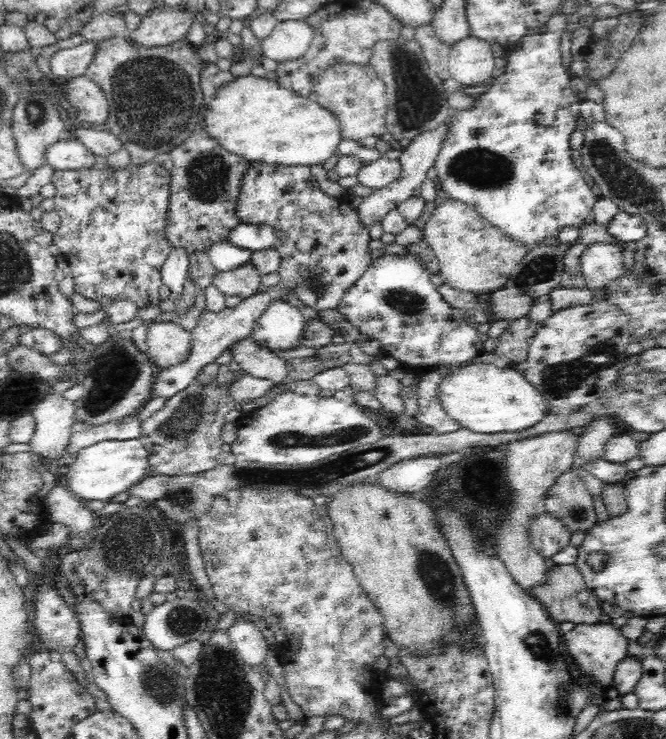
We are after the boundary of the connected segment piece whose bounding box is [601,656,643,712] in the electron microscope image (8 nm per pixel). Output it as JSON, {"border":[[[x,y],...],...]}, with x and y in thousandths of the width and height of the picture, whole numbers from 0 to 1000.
{"border":[[[937,889],[923,904],[920,928],[925,930],[928,945],[904,953],[902,963],[932,961],[940,953],[938,945],[949,942],[952,932],[965,911],[964,894],[956,889]]]}

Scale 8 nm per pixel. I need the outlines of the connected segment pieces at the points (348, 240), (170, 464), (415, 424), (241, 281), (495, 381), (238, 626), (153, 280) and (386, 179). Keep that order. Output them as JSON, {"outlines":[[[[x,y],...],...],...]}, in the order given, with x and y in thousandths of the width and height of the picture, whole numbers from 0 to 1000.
{"outlines":[[[[378,219],[372,235],[366,238],[357,283],[365,302],[402,303],[417,311],[419,329],[411,338],[417,338],[423,349],[416,367],[420,384],[444,390],[447,405],[456,413],[485,421],[508,417],[514,401],[547,372],[560,350],[553,336],[557,321],[547,306],[538,302],[536,283],[526,279],[521,265],[500,267],[485,260],[476,245],[462,250],[468,240],[462,226]]],[[[296,516],[279,528],[251,540],[249,547],[212,574],[210,594],[221,606],[230,641],[264,644],[309,639],[326,629],[326,617],[336,601],[332,591],[336,563],[351,555],[351,544],[341,532],[347,518],[327,522],[318,517],[303,522]]],[[[571,552],[571,555],[551,555],[554,564],[574,579],[574,590],[595,587],[647,587],[650,582],[625,568],[623,563],[589,563],[586,558]]],[[[372,355],[353,365],[327,368],[318,373],[318,383],[339,402],[354,401],[366,407],[383,401],[393,390],[393,372],[378,355]]],[[[739,491],[712,493],[667,510],[661,517],[661,543],[673,562],[700,582],[718,587],[778,587],[802,579],[826,563],[821,539],[784,503],[772,498],[748,498]]],[[[374,835],[366,839],[353,839],[351,844],[341,850],[342,861],[354,880],[360,881],[365,892],[372,899],[390,901],[402,882],[402,869]]],[[[230,218],[212,223],[194,221],[188,227],[162,225],[149,230],[138,225],[80,233],[83,284],[93,299],[80,336],[105,361],[116,398],[159,417],[179,407],[198,409],[207,418],[240,411],[242,365],[260,338],[246,321],[255,242],[257,231]]],[[[577,211],[565,219],[544,223],[535,234],[535,249],[553,257],[568,257],[601,241],[602,230],[598,217],[586,217]]]]}

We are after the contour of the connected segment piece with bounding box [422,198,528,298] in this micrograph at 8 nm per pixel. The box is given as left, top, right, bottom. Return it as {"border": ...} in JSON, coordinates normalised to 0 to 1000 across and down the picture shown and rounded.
{"border":[[[671,269],[656,277],[634,313],[634,325],[649,337],[661,357],[659,372],[668,384],[688,394],[722,403],[746,395],[763,383],[793,340],[782,336],[734,303],[727,294],[700,275]]]}

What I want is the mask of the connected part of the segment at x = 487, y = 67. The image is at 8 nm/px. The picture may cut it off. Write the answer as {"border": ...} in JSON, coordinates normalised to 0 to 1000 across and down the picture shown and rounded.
{"border":[[[706,49],[679,62],[673,92],[677,104],[697,118],[718,116],[739,103],[742,81],[736,60]]]}

